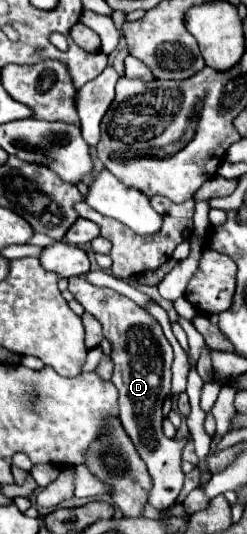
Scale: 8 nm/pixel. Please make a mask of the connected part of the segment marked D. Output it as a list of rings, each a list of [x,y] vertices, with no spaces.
[[[76,276],[68,282],[68,290],[72,292],[72,296],[86,308],[86,312],[92,312],[92,316],[102,324],[104,336],[112,344],[112,382],[118,388],[120,420],[152,476],[148,504],[152,504],[160,512],[166,512],[170,506],[174,506],[182,490],[182,448],[190,440],[190,432],[180,440],[170,440],[162,432],[162,402],[170,392],[170,366],[174,358],[172,346],[166,340],[160,324],[130,298],[110,288],[98,288],[90,284],[86,276]]]

